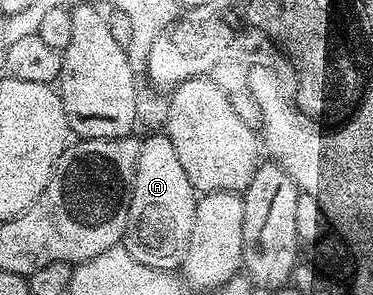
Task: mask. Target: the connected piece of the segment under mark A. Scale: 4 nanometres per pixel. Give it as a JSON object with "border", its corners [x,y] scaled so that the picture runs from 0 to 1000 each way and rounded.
{"border":[[[440,454],[391,461],[399,464],[378,475],[373,549],[362,563],[357,668],[346,675],[330,837],[351,861],[351,875],[362,875],[362,888],[383,888],[383,902],[405,902],[416,915],[461,922],[483,912],[491,875],[501,861],[501,820],[512,820],[512,780],[523,756],[523,698],[534,654],[512,631],[512,603],[501,603],[480,532],[469,525],[469,495],[458,495],[458,468]]]}

